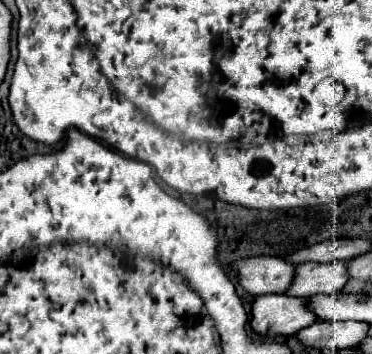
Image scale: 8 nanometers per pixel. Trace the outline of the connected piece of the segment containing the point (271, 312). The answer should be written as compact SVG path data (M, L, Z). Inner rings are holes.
M263 294L255 298L251 308L251 330L255 334L291 336L313 322L317 322L317 316L307 308L305 298Z

